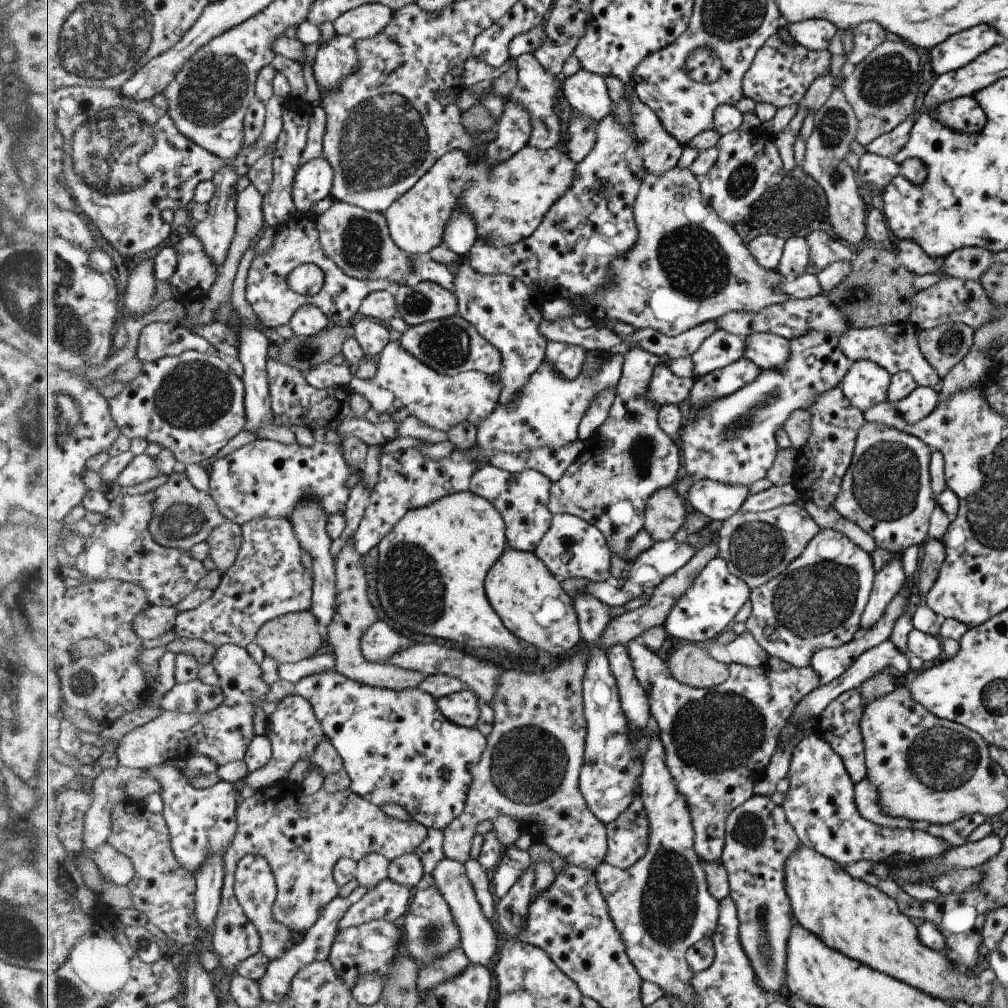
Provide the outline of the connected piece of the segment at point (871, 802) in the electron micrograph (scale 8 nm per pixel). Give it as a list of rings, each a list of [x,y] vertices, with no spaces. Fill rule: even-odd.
[[[866,779],[854,784],[854,803],[859,814],[875,824],[889,827],[890,829],[911,829],[911,821],[896,819],[881,812],[877,804],[875,787]]]

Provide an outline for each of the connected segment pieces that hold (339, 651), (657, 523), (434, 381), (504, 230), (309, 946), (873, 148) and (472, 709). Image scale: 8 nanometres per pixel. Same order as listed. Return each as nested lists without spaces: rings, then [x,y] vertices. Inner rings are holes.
[[[349,537],[336,560],[338,605],[331,624],[324,629],[326,647],[335,655],[336,669],[347,678],[382,689],[400,691],[417,688],[428,677],[427,673],[392,668],[386,663],[374,663],[367,660],[362,653],[362,636],[379,621],[379,614],[369,596],[368,574],[363,555],[356,549],[355,542],[353,537]]]
[[[675,487],[659,489],[649,498],[644,528],[652,534],[655,542],[675,538],[675,534],[683,528],[687,520],[684,499]]]
[[[390,341],[377,361],[377,374],[372,379],[360,379],[355,374],[350,389],[362,395],[379,414],[389,414],[396,423],[401,424],[407,417],[415,416],[423,424],[446,433],[464,422],[479,428],[500,404],[503,383],[498,375],[481,371],[442,375],[407,352],[399,341]]]
[[[527,145],[514,157],[496,165],[490,165],[487,156],[481,161],[472,161],[469,154],[457,149],[442,156],[408,193],[386,210],[385,216],[393,240],[410,258],[427,257],[429,250],[444,243],[446,226],[458,208],[472,214],[480,234],[479,241],[491,247],[510,247],[536,232],[549,210],[571,189],[577,177],[576,162],[567,152],[561,152],[560,146],[547,150]]]
[[[359,885],[349,896],[338,896],[332,900],[323,910],[319,920],[311,929],[306,931],[302,941],[299,941],[288,953],[285,953],[280,959],[272,960],[267,967],[267,974],[260,980],[260,989],[265,1001],[272,1003],[283,1002],[292,989],[293,979],[296,974],[304,967],[313,964],[315,961],[325,962],[330,958],[333,943],[340,931],[340,922],[343,920],[345,913],[348,912],[352,906],[359,902],[367,893],[368,888]]]
[[[912,112],[901,124],[892,128],[888,133],[883,133],[871,142],[863,145],[865,151],[887,158],[893,158],[893,155],[897,154],[907,142],[910,128],[917,116],[918,113]]]
[[[469,688],[438,699],[441,712],[459,726],[477,727],[482,715],[481,700]]]

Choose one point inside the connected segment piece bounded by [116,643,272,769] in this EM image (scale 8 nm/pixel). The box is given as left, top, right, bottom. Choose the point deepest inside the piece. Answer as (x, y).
(225, 734)

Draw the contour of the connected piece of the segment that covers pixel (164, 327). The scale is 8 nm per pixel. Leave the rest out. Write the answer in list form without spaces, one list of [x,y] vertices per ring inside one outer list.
[[[156,322],[145,326],[140,334],[137,358],[143,362],[160,361],[163,357],[177,356],[186,350],[219,354],[221,352],[205,337],[177,323]]]

